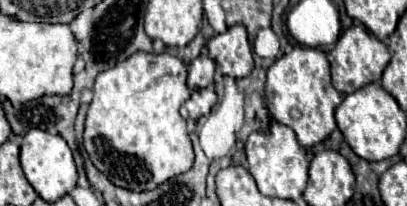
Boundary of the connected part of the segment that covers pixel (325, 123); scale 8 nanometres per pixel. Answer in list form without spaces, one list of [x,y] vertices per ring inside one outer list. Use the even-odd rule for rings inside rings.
[[[294,46],[292,52],[278,58],[268,68],[266,106],[268,112],[284,126],[296,132],[300,146],[310,148],[336,130],[334,110],[342,102],[342,94],[330,82],[330,64],[322,50]]]

